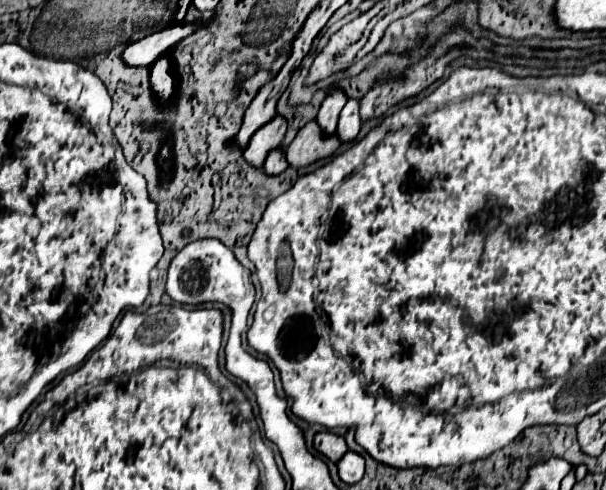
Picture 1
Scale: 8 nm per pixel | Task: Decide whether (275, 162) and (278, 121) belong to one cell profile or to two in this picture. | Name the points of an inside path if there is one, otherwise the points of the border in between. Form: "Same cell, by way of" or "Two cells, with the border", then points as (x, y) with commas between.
Two cells, with the border (264, 166), (265, 159), (267, 158), (269, 151), (272, 151), (275, 147), (278, 147), (280, 144), (283, 144)

